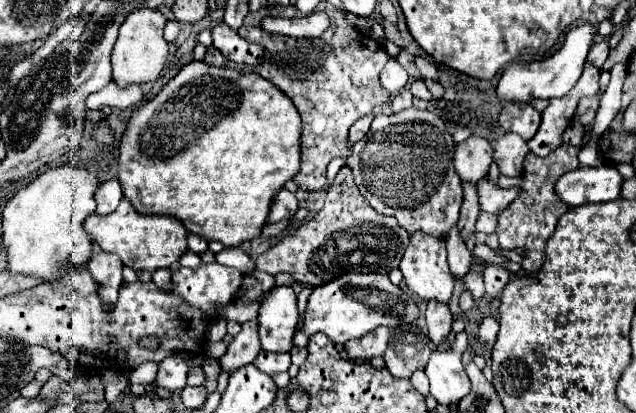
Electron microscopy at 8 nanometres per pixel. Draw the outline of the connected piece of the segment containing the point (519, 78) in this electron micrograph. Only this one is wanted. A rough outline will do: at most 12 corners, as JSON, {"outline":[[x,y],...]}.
{"outline":[[591,22],[565,34],[545,60],[513,62],[503,102],[565,96],[597,36]]}

